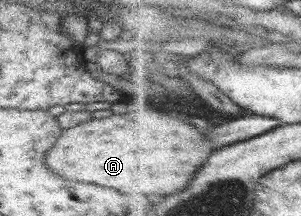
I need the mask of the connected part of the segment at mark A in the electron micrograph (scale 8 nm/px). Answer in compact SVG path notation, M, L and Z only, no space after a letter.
M121 107L110 117L92 119L66 129L54 144L44 157L44 162L58 176L62 175L66 179L84 183L96 183L102 187L116 189L120 193L132 193L132 189L138 191L146 189L148 193L158 193L158 195L174 195L176 191L184 191L192 183L200 167L206 165L206 161L218 150L200 127L176 119L172 115L166 115L162 111L148 111L134 107Z

